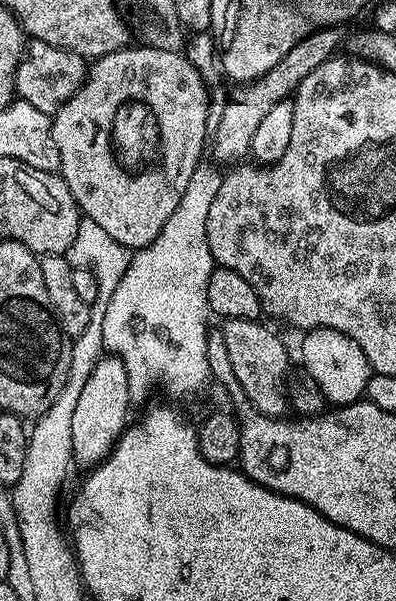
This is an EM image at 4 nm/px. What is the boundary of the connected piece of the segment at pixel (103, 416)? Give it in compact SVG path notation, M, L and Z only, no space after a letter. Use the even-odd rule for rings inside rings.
M107 354L99 359L92 369L92 375L84 384L84 390L76 400L76 409L72 417L72 453L73 462L89 469L98 466L110 451L118 444L118 439L128 426L126 414L130 411L132 400L128 393L128 373L124 365L115 357Z

